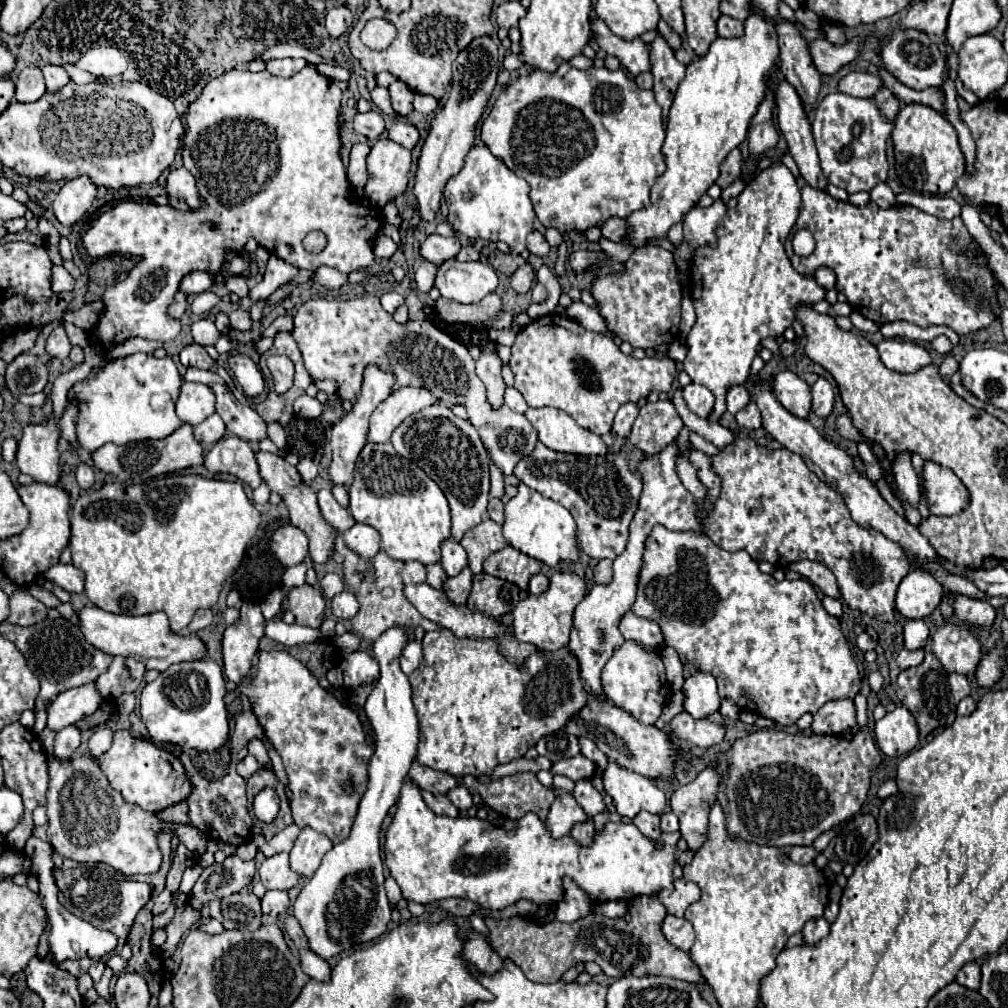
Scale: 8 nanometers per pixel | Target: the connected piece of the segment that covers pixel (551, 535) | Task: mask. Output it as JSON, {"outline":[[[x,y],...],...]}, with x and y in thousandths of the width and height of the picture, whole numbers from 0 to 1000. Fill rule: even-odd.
{"outline":[[[514,480],[514,490],[500,500],[500,534],[506,542],[528,552],[544,562],[554,562],[558,556],[567,558],[573,554],[571,546],[571,518],[567,510],[554,498],[536,492],[522,480]]]}

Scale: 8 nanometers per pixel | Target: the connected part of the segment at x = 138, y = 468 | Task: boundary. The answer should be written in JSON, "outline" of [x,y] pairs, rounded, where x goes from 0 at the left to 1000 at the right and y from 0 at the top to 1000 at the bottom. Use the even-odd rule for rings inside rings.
{"outline":[[[181,421],[173,431],[169,431],[167,435],[161,435],[161,437],[141,437],[141,438],[129,438],[123,442],[105,440],[105,442],[97,444],[95,448],[91,448],[91,458],[95,464],[115,472],[121,478],[141,480],[159,470],[177,468],[177,466],[183,466],[188,462],[198,462],[198,460],[202,460],[202,450],[200,450],[198,438],[194,438],[190,433],[190,423]]]}

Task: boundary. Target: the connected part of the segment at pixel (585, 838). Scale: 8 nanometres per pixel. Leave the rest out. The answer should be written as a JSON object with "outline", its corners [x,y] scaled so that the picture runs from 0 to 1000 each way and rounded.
{"outline":[[[583,812],[581,815],[569,817],[569,821],[565,823],[565,827],[567,827],[575,837],[585,837],[585,833],[587,833],[587,829],[589,829],[589,815],[587,815],[587,812]]]}

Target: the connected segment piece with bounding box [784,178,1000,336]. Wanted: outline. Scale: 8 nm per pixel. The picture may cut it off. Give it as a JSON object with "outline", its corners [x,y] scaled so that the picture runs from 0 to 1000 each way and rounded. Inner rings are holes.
{"outline":[[[792,177],[792,187],[794,187],[794,190],[796,190],[796,204],[794,204],[792,218],[790,218],[790,222],[788,222],[788,226],[786,226],[786,232],[784,232],[784,236],[782,236],[780,242],[778,242],[780,252],[782,252],[782,256],[784,256],[786,264],[788,264],[788,268],[790,268],[792,272],[796,272],[796,274],[808,274],[808,270],[810,270],[812,266],[815,266],[815,264],[825,266],[825,268],[829,270],[829,274],[831,274],[831,288],[837,290],[837,294],[841,296],[843,304],[845,304],[847,308],[851,308],[855,313],[859,313],[861,317],[865,317],[865,319],[869,319],[869,321],[873,321],[873,323],[879,321],[879,319],[887,319],[887,317],[899,317],[899,319],[911,321],[911,323],[915,323],[915,325],[921,325],[921,323],[925,323],[925,321],[931,321],[931,323],[940,323],[940,325],[944,325],[950,333],[956,333],[956,331],[964,331],[964,329],[968,329],[968,327],[980,325],[982,319],[984,319],[986,315],[992,313],[992,304],[990,304],[988,288],[986,288],[988,276],[986,276],[986,272],[982,270],[982,266],[978,264],[978,260],[976,260],[972,248],[968,246],[968,252],[970,252],[968,256],[958,256],[958,254],[954,252],[956,248],[964,246],[964,236],[962,236],[962,230],[958,228],[958,224],[956,224],[956,220],[954,220],[952,214],[948,214],[946,218],[937,218],[937,216],[919,212],[919,210],[915,210],[915,208],[911,208],[911,206],[907,206],[907,204],[887,204],[887,206],[875,208],[875,206],[871,206],[867,200],[861,200],[857,206],[851,206],[851,204],[847,204],[847,202],[843,202],[843,200],[827,198],[827,196],[821,194],[819,190],[810,188],[810,187],[806,187],[804,183],[800,183],[796,177]],[[796,226],[802,226],[802,228],[806,230],[808,238],[810,238],[810,248],[808,248],[804,254],[800,254],[800,256],[798,256],[798,254],[790,254],[788,248],[786,248],[786,234],[788,234],[790,228],[796,228]]]}

